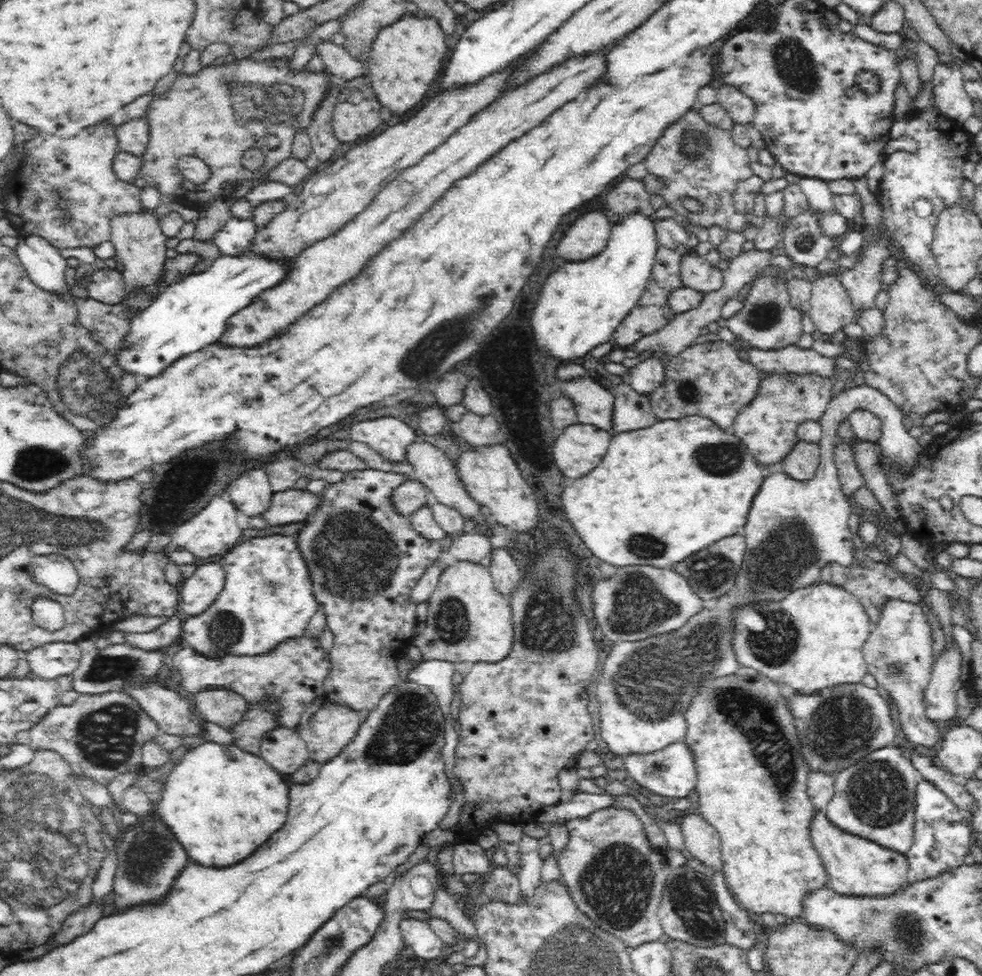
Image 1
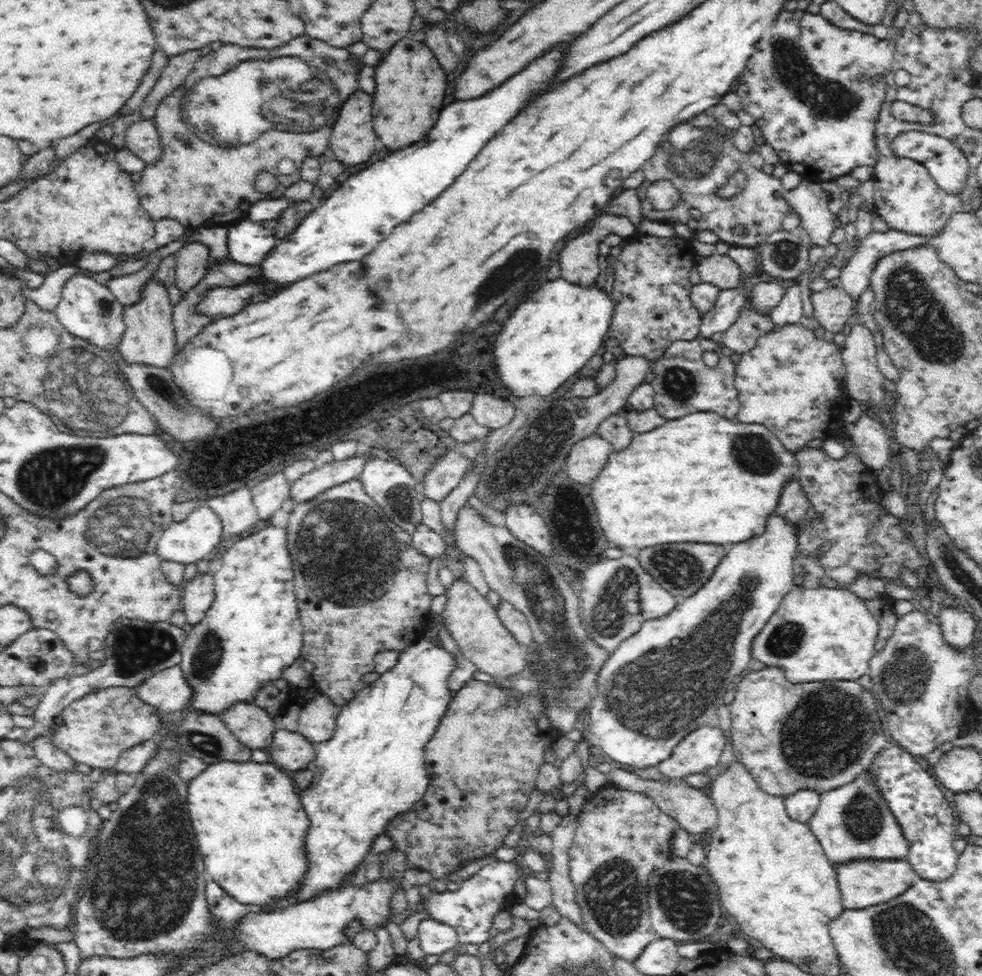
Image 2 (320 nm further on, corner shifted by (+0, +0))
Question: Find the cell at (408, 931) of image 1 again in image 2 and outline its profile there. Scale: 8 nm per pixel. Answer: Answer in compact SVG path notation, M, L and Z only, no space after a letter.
M433 919L422 920L417 924L417 937L422 952L428 956L442 955L460 946L456 932Z

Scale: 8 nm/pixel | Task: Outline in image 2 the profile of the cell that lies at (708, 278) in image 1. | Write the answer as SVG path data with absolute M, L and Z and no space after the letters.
M694 254L693 259L693 266L698 270L701 282L707 282L720 289L731 289L738 284L740 269L727 254L709 257Z

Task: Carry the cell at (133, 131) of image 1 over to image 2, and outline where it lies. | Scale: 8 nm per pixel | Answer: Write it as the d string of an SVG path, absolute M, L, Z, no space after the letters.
M135 117L125 130L125 147L137 154L146 165L161 155L159 132L153 119Z

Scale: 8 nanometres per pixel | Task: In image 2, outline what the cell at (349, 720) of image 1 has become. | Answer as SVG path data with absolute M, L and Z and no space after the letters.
M316 692L308 702L302 702L297 732L313 745L332 740L332 736L337 732L336 718L339 714L339 706Z

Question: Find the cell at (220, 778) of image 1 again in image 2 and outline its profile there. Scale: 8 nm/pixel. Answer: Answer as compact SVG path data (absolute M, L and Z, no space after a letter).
M234 761L207 764L200 774L187 782L185 790L188 814L192 818L207 878L224 886L224 890L228 890L236 900L254 905L268 905L268 902L276 902L276 898L292 894L297 880L305 871L302 842L309 820L300 806L292 780L272 764Z

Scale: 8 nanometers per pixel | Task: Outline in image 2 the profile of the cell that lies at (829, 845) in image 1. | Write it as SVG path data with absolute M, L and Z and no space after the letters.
M859 858L834 865L844 909L863 909L885 903L902 894L918 880L915 870L905 859Z

